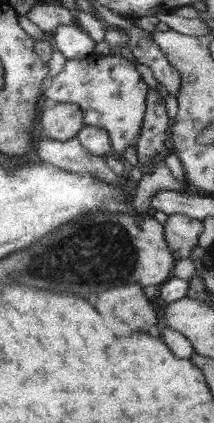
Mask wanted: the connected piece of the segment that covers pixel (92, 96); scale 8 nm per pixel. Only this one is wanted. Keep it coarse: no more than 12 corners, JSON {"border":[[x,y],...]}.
{"border":[[122,56],[67,60],[43,90],[81,108],[122,154],[150,87]]}

